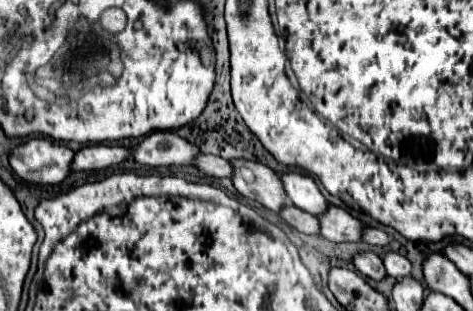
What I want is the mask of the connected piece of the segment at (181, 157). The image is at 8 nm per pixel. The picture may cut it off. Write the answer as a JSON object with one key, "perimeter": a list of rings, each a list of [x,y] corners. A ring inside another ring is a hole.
{"perimeter":[[[153,132],[135,146],[135,162],[147,166],[189,166],[201,150],[173,132]]]}

